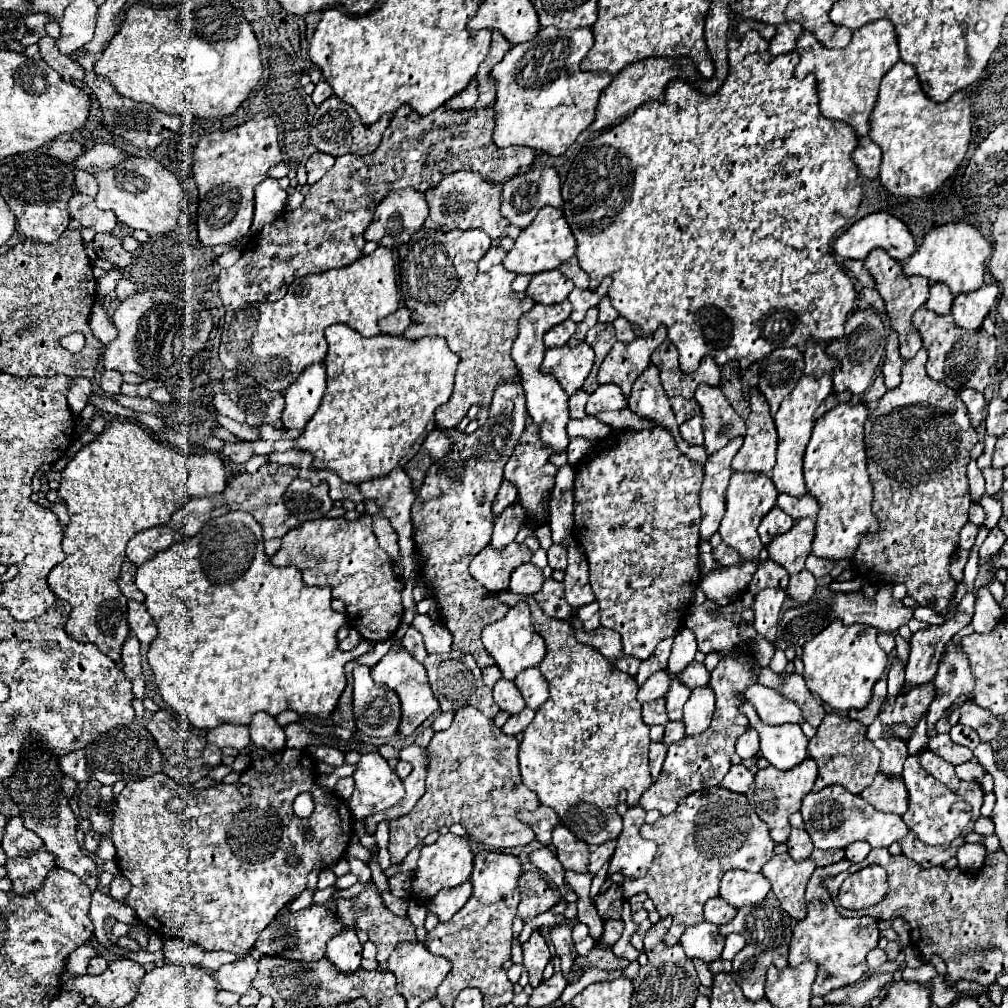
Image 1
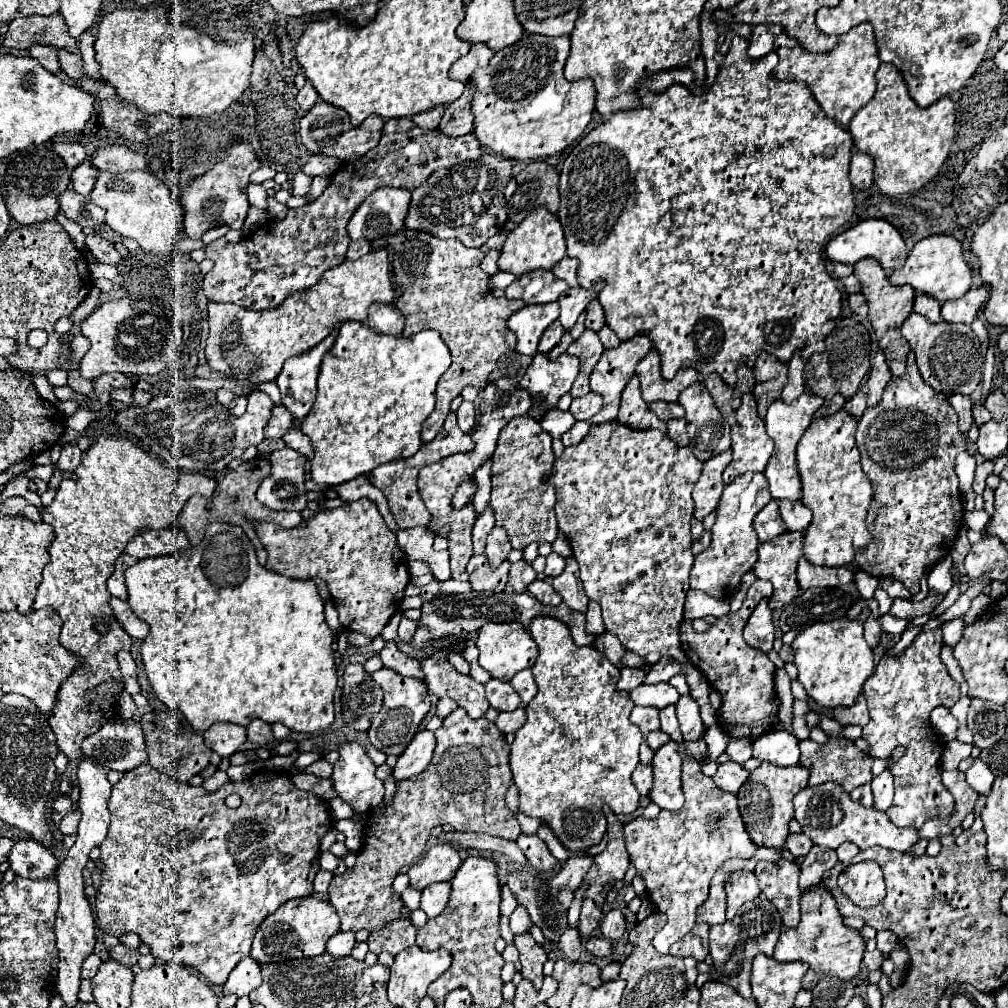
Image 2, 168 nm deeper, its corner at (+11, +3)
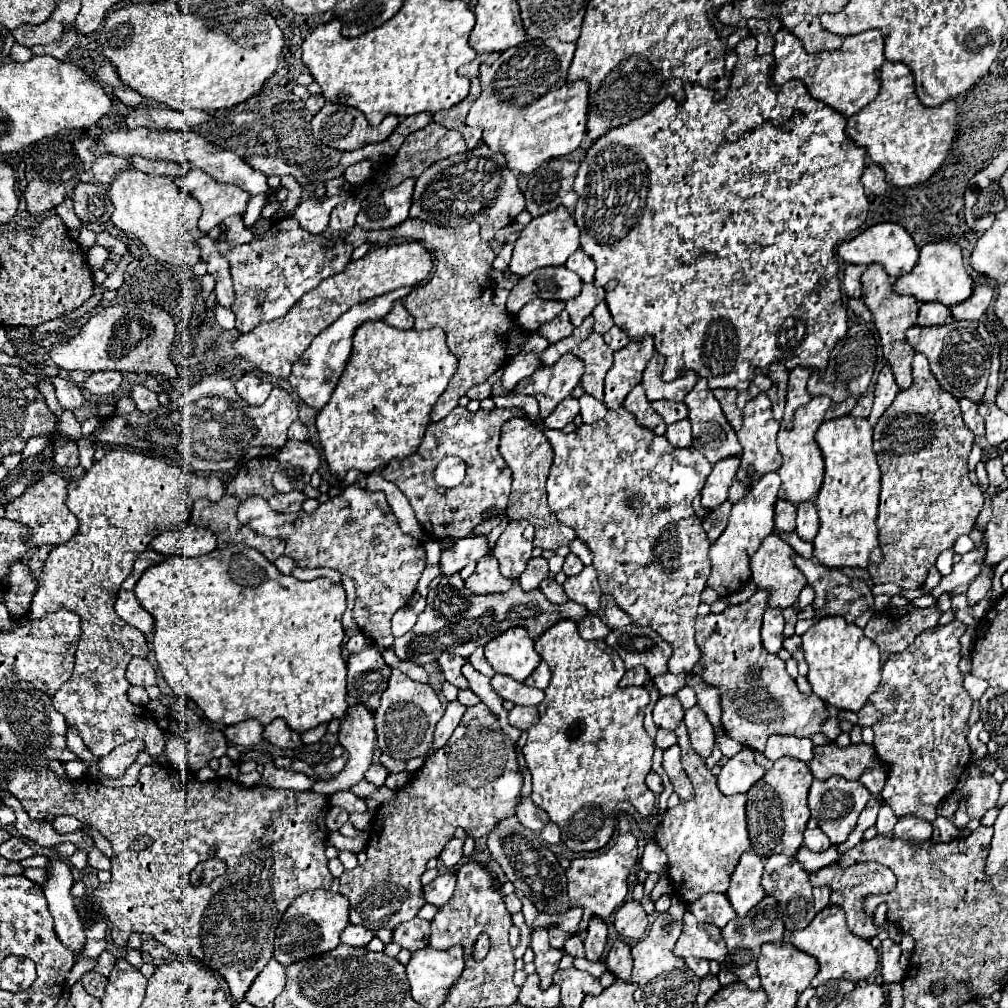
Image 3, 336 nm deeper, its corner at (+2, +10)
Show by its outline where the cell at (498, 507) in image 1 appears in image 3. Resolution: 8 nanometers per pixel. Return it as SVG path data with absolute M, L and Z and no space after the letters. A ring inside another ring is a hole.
M473 536L453 542L451 548L445 548L441 552L441 576L453 576L461 572L469 562L483 558L487 550L487 536Z

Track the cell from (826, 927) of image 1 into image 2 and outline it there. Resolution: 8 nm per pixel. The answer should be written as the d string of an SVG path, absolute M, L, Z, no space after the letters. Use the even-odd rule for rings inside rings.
M828 889L822 893L820 907L816 911L802 911L802 919L796 927L784 929L780 935L776 949L774 949L774 959L776 961L806 961L810 965L802 987L812 989L822 977L840 977L842 981L850 981L858 975L862 955L864 955L864 939L858 929L850 929L844 925L844 917L838 913L834 897L830 895Z

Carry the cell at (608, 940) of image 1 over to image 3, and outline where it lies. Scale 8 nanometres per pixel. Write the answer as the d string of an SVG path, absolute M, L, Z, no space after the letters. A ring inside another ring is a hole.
M627 900L615 912L615 928L625 938L631 938L631 940L645 938L649 924L647 924L647 914L645 914L643 906L635 900Z

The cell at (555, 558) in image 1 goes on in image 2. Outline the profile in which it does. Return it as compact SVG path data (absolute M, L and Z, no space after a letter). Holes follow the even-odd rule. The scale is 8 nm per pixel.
M550 553L550 555L546 557L546 569L544 569L544 575L556 577L556 575L562 573L562 569L564 569L564 557L558 555L558 553Z

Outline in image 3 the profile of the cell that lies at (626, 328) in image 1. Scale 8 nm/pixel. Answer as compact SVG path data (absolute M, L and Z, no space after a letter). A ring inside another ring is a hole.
M613 326L607 334L603 334L603 338L605 338L605 342L609 344L609 348L611 348L613 352L617 352L617 350L621 350L621 348L625 348L625 346L629 344L627 334L625 334L619 326Z

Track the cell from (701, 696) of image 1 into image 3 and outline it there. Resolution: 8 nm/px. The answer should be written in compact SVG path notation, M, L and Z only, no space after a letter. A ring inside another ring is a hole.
M693 706L685 712L685 726L687 726L687 734L691 740L693 750L701 756L701 758L709 758L713 752L713 744L715 744L715 734L713 734L713 726L707 720L707 714L699 708Z

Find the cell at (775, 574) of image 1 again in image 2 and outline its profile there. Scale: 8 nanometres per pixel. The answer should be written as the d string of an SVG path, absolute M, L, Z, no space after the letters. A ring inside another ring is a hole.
M756 579L750 587L744 601L744 609L736 613L724 615L712 625L706 633L692 631L692 621L684 619L680 625L680 641L682 649L688 655L688 659L708 677L708 683L722 695L722 707L718 711L718 723L720 727L732 735L732 737L746 737L754 739L760 733L772 729L776 723L776 701L774 701L774 665L768 659L766 653L760 653L752 649L744 637L742 629L754 611L754 607L764 599L772 595L772 583L764 579Z

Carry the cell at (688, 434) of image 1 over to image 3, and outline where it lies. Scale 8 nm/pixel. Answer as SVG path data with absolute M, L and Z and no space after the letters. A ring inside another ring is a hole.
M679 420L675 424L669 424L665 430L665 438L679 448L689 448L691 446L691 424L689 420Z

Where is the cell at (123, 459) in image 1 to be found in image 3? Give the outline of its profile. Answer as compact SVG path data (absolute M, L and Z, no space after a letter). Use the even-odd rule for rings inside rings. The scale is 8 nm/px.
M111 450L107 452L99 462L93 464L91 470L85 472L83 478L69 482L67 486L69 498L67 506L77 516L79 528L75 536L65 542L65 546L55 546L49 552L49 558L45 560L41 578L39 578L39 590L31 604L31 618L41 620L49 616L49 612L55 612L57 608L67 608L71 612L77 612L81 618L81 640L77 650L77 662L71 678L61 686L61 690L51 698L53 706L65 716L67 724L75 726L83 738L83 742L89 746L89 750L95 756L105 756L117 746L141 738L145 742L145 752L151 756L157 756L163 752L163 732L159 730L155 718L151 712L143 712L141 706L135 706L129 696L129 682L125 678L125 670L129 664L129 658L147 658L147 640L145 636L123 622L113 604L117 600L117 592L121 590L121 582L131 574L135 558L147 550L155 534L167 532L167 530L179 530L189 522L193 502L199 498L207 498L211 502L217 502L225 494L225 484L217 476L197 476L187 474L179 470L179 466L169 466L163 460L143 456L139 452L127 452L127 450Z

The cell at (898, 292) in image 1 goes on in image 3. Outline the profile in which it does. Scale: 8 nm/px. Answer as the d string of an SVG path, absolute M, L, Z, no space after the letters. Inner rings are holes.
M867 266L867 270L863 272L861 276L861 288L863 288L863 302L865 306L871 310L873 314L873 324L879 332L879 338L881 338L881 348L883 348L883 358L889 362L891 370L893 370L893 376L895 376L895 382L899 388L909 388L911 386L911 360L913 360L913 354L915 350L909 346L907 338L905 338L905 332L917 324L917 312L919 312L919 306L917 302L909 296L899 296L893 292L893 280L885 274L885 270L881 266Z

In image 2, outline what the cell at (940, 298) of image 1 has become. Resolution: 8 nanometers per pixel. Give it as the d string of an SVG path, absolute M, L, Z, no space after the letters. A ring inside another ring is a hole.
M920 293L916 295L916 301L914 301L914 311L924 315L928 321L932 323L938 323L942 317L940 317L940 307L942 303L936 301L934 297L928 297L926 293Z

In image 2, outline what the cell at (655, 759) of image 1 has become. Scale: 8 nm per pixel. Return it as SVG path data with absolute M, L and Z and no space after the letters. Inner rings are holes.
M640 763L640 765L634 769L632 779L634 779L636 789L638 789L640 795L642 795L642 807L646 807L646 803L648 803L646 795L648 795L648 789L652 787L652 765Z

